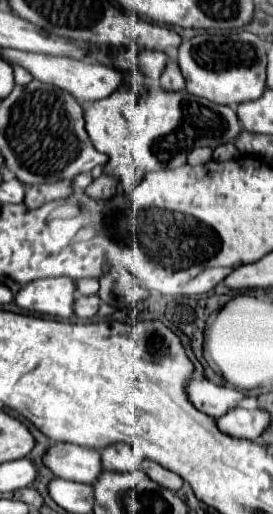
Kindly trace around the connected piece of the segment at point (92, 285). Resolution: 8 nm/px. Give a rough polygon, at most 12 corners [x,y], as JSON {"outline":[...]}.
{"outline":[[76,280],[78,294],[82,296],[98,292],[98,280]]}

